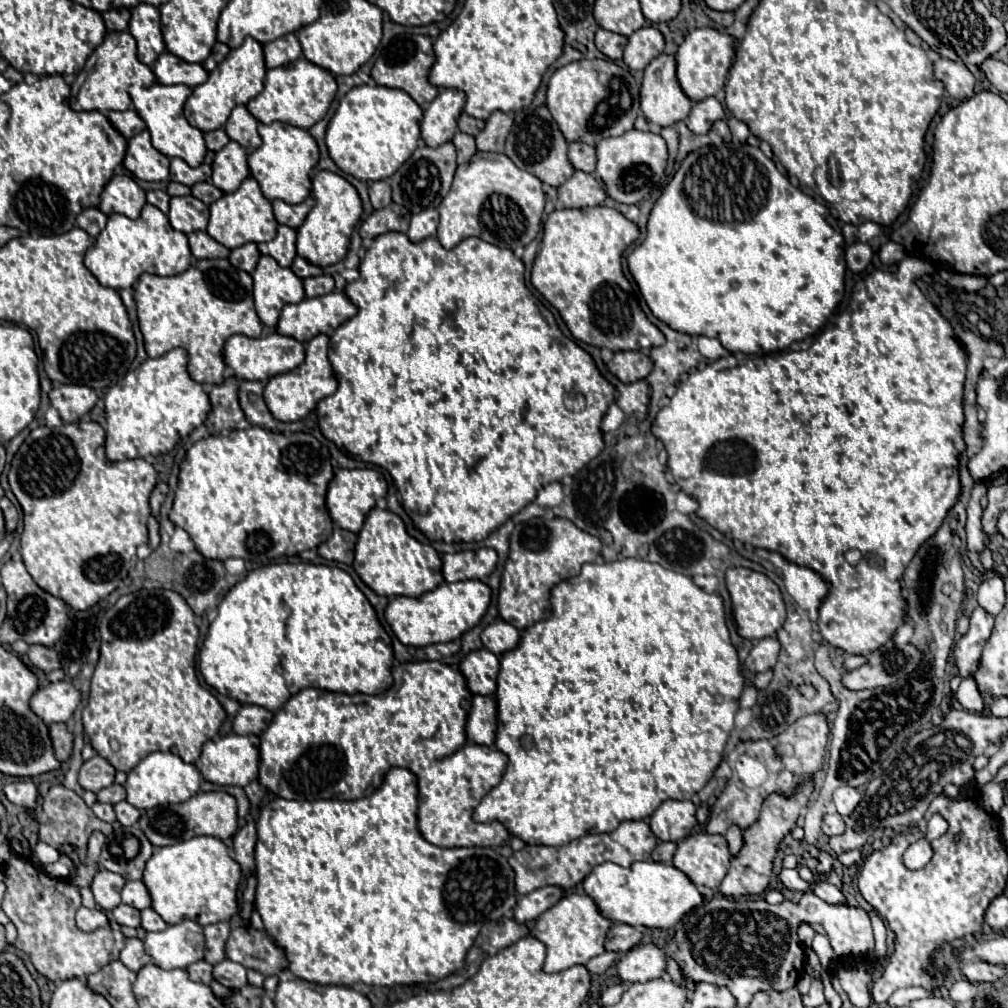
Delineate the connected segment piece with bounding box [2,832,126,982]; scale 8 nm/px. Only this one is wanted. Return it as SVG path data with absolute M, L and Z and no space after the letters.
M94 832L88 842L88 854L86 862L76 866L76 872L70 880L58 880L44 876L46 872L42 868L36 868L28 858L12 854L12 858L4 866L6 874L6 896L2 900L2 910L8 914L12 924L18 930L18 938L14 946L18 950L28 952L32 958L36 970L44 974L48 980L66 980L66 978L84 978L100 968L104 968L108 962L118 960L120 950L124 948L124 934L112 930L110 926L104 926L96 932L82 932L76 922L76 910L80 904L80 886L90 886L96 870L98 870L98 856L104 844L104 834Z

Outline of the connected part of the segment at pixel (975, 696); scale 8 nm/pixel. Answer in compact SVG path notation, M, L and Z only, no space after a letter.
M964 678L964 680L962 680L960 688L956 690L956 698L958 698L958 702L960 702L966 710L970 710L970 712L982 710L982 698L980 698L980 692L978 692L976 682L974 682L972 678Z

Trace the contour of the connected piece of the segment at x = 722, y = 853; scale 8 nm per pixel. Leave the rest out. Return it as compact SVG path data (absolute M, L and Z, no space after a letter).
M698 832L678 842L674 866L700 888L718 888L730 868L730 858L732 856L724 836Z

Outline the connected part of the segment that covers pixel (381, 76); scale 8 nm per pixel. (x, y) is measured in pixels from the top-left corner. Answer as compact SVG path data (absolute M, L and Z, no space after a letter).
M422 34L394 36L388 42L388 46L382 50L382 54L378 56L378 60L372 68L372 78L380 86L400 88L400 90L408 92L414 98L416 104L426 108L438 96L438 88L428 82L428 72L430 72L434 60L436 60L436 56L434 56L434 50L432 50L432 40L428 36L422 36Z

